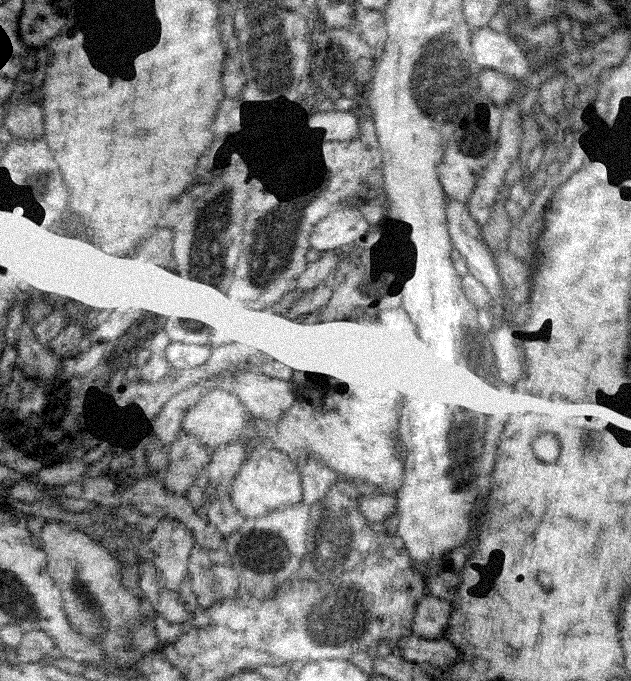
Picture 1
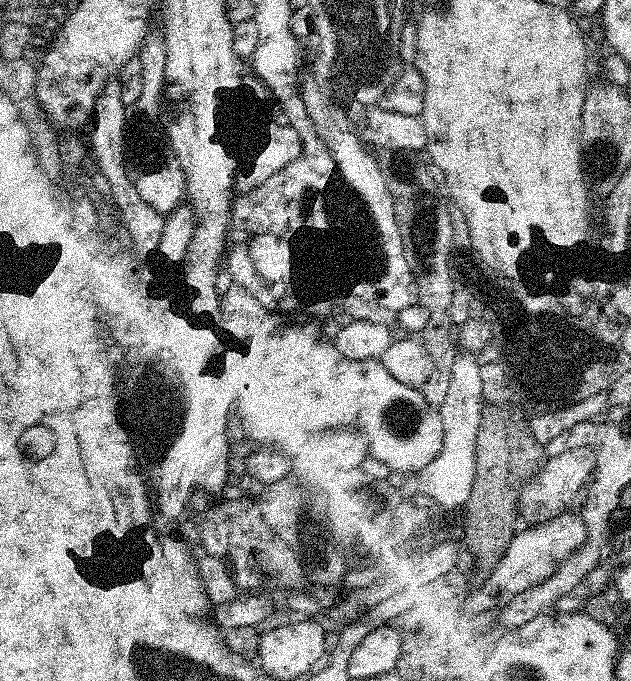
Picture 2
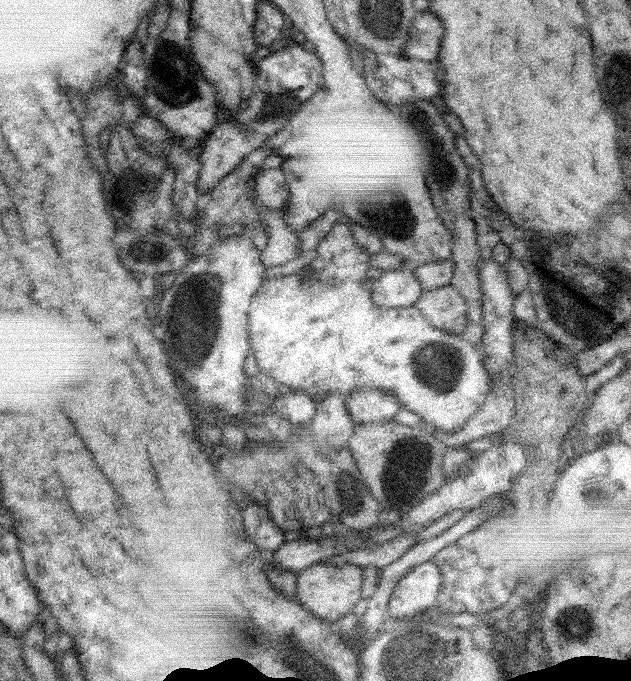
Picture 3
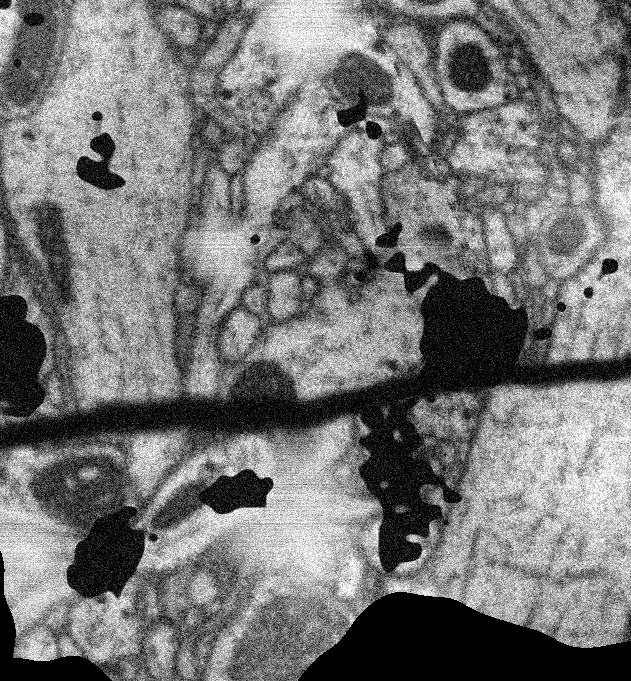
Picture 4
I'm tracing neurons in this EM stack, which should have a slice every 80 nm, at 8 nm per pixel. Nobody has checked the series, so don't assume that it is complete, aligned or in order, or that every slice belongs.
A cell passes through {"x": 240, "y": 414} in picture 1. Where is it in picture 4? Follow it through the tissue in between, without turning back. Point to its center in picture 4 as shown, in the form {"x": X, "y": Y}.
{"x": 236, "y": 334}

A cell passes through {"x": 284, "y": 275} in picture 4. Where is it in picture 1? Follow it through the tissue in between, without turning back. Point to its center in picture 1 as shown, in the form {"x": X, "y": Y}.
{"x": 265, "y": 398}

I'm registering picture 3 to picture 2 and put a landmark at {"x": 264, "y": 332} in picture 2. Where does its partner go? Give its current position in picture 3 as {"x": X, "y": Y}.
{"x": 296, "y": 292}

